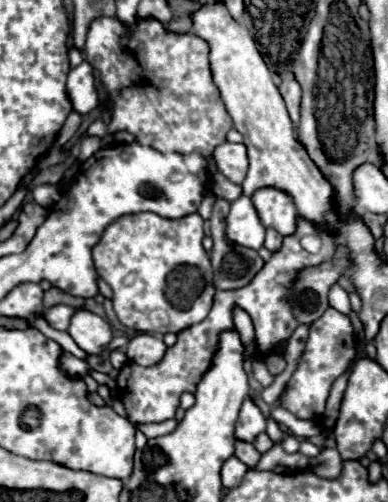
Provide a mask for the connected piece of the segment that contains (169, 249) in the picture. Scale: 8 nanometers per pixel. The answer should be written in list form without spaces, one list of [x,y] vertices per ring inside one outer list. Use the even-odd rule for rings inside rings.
[[[153,212],[123,216],[103,232],[93,248],[95,270],[111,286],[113,308],[123,326],[135,332],[177,334],[207,318],[215,286],[209,256],[201,246],[203,236],[199,214],[167,220]]]

